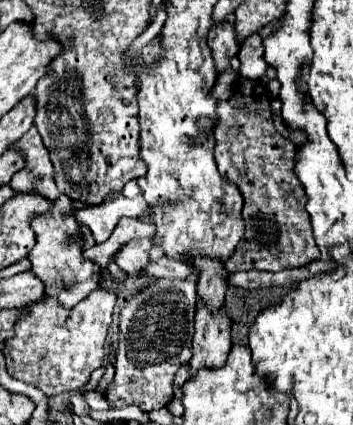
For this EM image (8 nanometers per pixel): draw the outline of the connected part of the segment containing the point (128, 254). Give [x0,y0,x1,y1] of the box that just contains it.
[116,238,152,274]

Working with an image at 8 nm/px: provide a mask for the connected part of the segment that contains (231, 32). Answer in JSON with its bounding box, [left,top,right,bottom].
[208,22,240,68]

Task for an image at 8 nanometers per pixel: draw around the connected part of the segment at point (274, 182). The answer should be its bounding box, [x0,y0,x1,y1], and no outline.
[214,80,320,272]

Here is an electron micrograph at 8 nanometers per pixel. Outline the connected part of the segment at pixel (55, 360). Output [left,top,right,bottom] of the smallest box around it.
[4,288,116,396]

